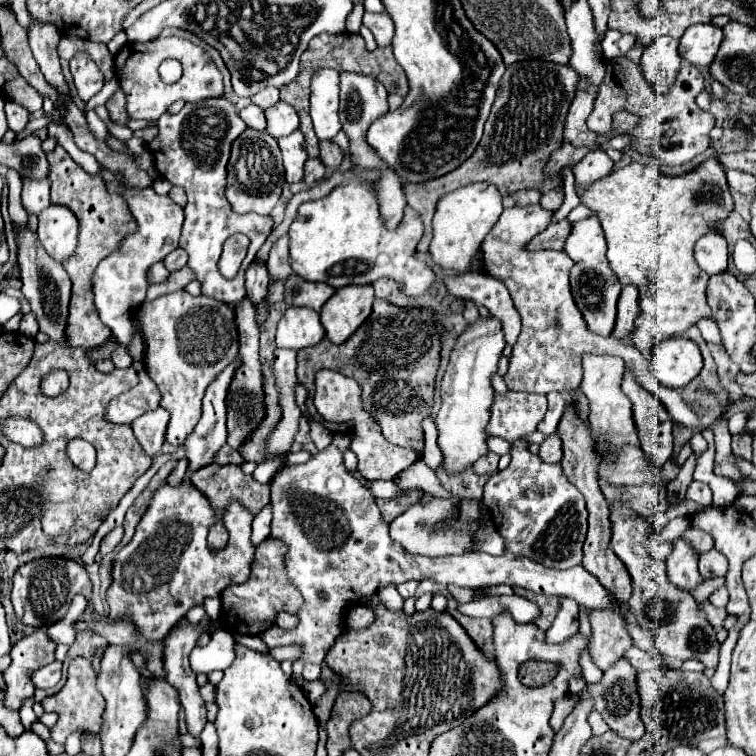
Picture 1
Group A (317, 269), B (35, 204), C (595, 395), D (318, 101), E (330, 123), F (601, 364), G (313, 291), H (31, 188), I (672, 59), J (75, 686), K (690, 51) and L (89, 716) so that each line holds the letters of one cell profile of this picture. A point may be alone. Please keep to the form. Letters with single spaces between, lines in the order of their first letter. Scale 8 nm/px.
A
B H
C F
D E
G
I
J L
K

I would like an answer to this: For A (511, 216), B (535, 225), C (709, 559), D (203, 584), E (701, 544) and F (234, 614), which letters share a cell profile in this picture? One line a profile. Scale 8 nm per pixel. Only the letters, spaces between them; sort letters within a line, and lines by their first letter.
A B
C
D
E
F

